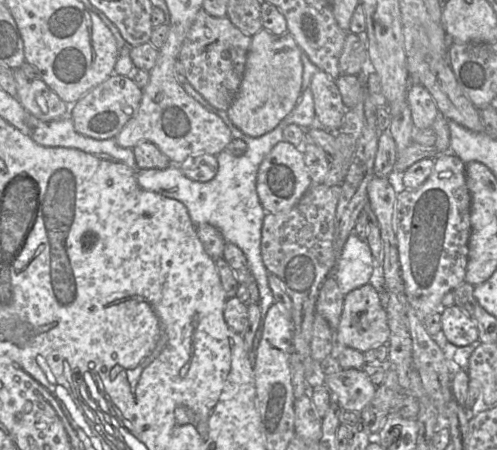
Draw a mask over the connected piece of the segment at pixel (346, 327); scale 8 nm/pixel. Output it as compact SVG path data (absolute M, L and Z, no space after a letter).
M370 284L349 292L344 297L340 322L335 330L336 347L349 347L364 353L373 347L386 345L388 338L387 314L381 305L379 292Z

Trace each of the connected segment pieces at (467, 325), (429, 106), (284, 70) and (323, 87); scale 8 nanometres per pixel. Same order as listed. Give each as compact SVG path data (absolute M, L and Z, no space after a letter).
M446 307L440 313L441 332L448 343L456 347L465 347L478 342L478 330L475 322L459 307Z
M411 83L406 100L415 129L431 128L439 110L431 94L419 83Z
M261 29L252 36L238 93L227 110L230 121L249 137L272 131L297 105L303 78L302 50L289 32L274 35Z
M317 71L309 88L314 99L315 114L326 130L338 130L348 110L338 90L335 80L327 73Z

